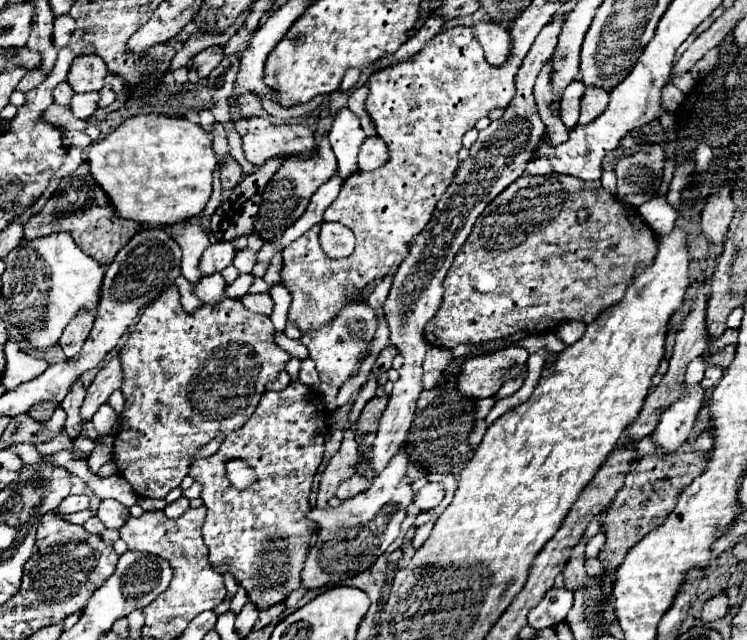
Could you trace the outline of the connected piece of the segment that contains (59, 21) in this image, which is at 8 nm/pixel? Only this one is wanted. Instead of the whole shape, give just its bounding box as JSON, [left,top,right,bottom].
[53,14,75,48]

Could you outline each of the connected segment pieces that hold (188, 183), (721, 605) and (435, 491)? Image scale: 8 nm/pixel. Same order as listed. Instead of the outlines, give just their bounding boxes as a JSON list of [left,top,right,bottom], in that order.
[[89,114,217,226],[701,594,729,624],[413,482,445,510]]

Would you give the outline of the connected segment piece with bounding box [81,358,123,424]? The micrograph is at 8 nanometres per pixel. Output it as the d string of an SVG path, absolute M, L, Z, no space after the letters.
M113 358L107 366L103 366L99 370L95 380L87 388L87 396L81 406L83 424L87 424L87 420L91 420L91 416L99 410L99 406L105 404L107 398L111 396L111 392L121 388L121 384L123 384L123 370L119 364L119 358Z

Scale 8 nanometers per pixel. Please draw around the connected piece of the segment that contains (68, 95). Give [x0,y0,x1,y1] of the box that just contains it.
[53,82,75,104]

